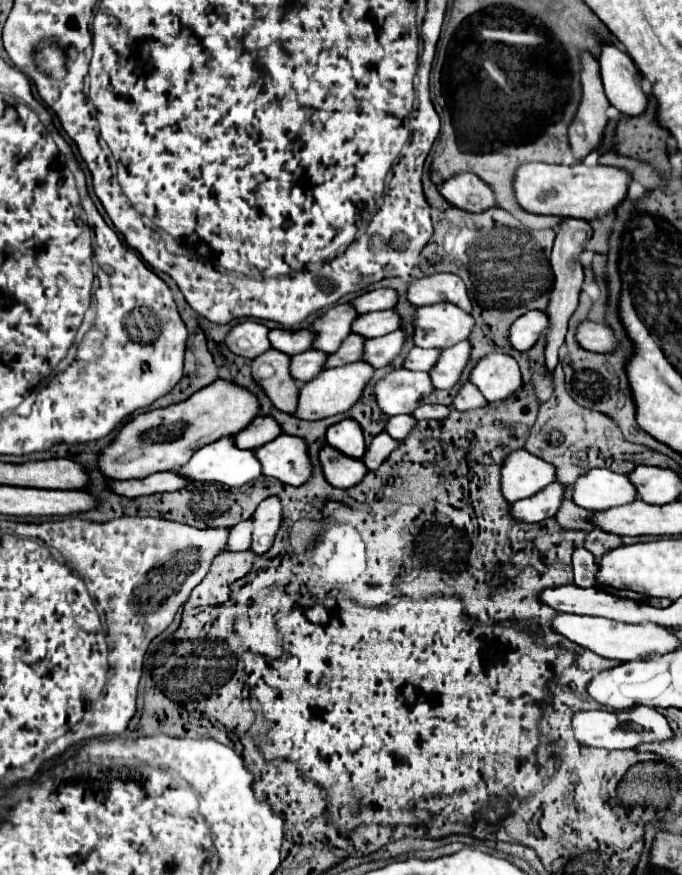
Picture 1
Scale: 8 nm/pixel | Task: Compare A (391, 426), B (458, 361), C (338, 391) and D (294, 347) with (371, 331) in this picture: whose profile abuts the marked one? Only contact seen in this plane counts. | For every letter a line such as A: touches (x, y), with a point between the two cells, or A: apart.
A: apart
B: apart
C: apart
D: apart

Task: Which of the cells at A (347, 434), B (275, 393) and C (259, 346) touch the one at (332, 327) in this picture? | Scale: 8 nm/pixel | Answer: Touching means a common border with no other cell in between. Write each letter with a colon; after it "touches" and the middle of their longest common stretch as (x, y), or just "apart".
A: apart
B: apart
C: apart

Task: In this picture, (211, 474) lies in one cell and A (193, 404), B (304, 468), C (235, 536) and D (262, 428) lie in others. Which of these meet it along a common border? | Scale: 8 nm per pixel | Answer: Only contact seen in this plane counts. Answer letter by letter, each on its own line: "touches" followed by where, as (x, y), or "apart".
A: touches (200, 448)
B: touches (259, 462)
C: apart
D: touches (239, 447)

